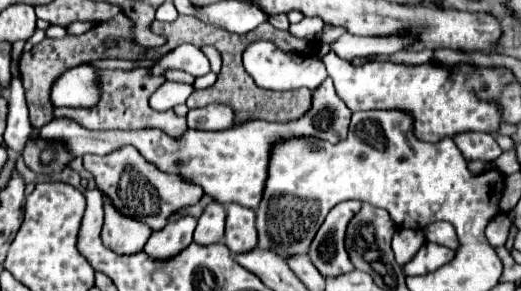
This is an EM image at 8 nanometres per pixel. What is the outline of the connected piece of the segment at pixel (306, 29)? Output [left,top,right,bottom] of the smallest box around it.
[289,17,323,43]

